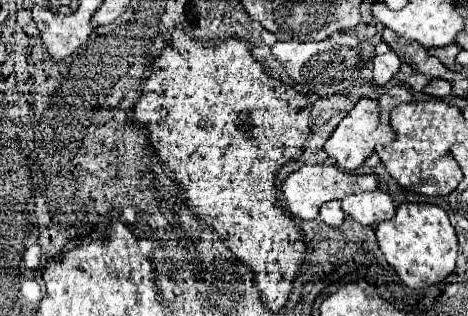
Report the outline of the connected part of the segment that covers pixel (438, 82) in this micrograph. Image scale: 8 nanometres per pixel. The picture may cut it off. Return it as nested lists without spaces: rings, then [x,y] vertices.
[[[434,79],[424,89],[424,93],[430,97],[446,97],[450,91],[452,91],[452,87],[444,79]]]

